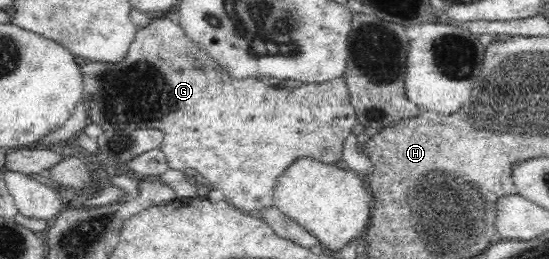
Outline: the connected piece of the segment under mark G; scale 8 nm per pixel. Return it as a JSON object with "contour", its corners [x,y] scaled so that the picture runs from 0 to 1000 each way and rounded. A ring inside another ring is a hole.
{"contour":[[[290,69],[279,77],[271,97],[253,108],[235,174],[231,216],[217,239],[173,239],[162,236],[148,259],[149,317],[153,340],[149,351],[148,390],[155,390],[162,467],[177,479],[191,506],[235,506],[239,498],[290,498],[297,514],[295,556],[291,560],[293,591],[301,598],[301,629],[304,649],[335,664],[341,649],[350,649],[366,672],[370,691],[377,699],[388,730],[399,734],[408,749],[408,764],[419,784],[432,792],[432,803],[454,822],[454,830],[474,834],[479,807],[497,795],[497,745],[506,695],[506,680],[534,629],[534,618],[557,602],[568,618],[596,633],[617,633],[621,622],[621,583],[625,579],[625,541],[638,521],[639,494],[648,483],[647,429],[639,413],[634,371],[634,332],[627,301],[616,297],[592,320],[561,320],[541,347],[526,351],[519,340],[495,340],[483,328],[475,305],[424,305],[417,278],[410,274],[401,247],[388,236],[373,193],[368,193],[361,170],[353,170],[346,154],[337,120],[326,93],[319,93],[308,69]]]}

